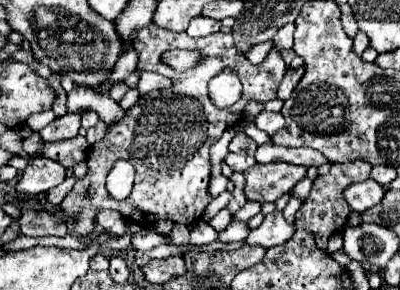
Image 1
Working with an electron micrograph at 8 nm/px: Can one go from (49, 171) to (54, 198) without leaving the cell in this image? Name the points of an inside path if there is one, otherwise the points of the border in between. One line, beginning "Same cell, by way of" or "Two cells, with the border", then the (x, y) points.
Two cells, with the border (44, 195), (48, 191), (51, 191), (53, 188), (55, 188), (55, 186), (60, 186), (66, 180), (66, 177), (68, 175)

